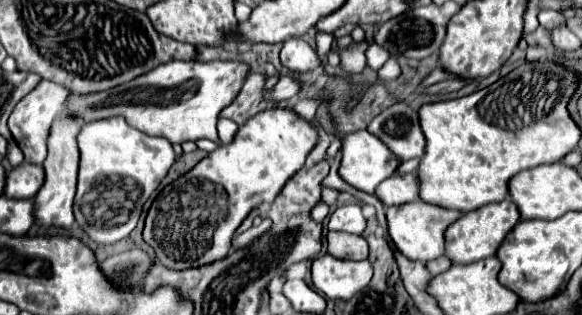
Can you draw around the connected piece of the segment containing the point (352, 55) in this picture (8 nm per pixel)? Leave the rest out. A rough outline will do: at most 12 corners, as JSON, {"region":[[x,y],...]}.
{"region":[[370,41],[354,43],[340,53],[342,71],[352,77],[366,67]]}

